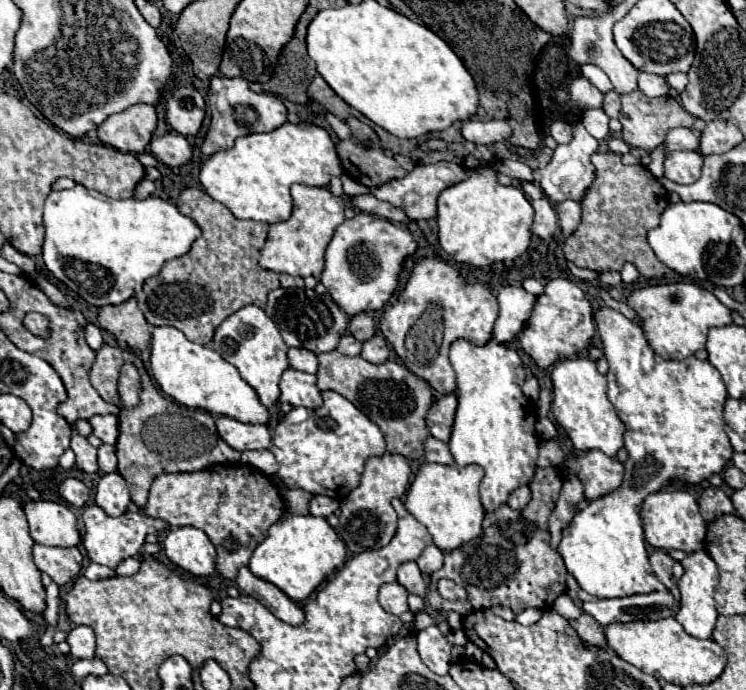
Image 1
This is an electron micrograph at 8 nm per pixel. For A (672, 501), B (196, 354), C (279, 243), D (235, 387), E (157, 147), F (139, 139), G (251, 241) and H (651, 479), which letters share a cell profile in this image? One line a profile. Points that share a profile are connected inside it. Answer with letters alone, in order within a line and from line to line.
A
B D
C
E
F
G
H

